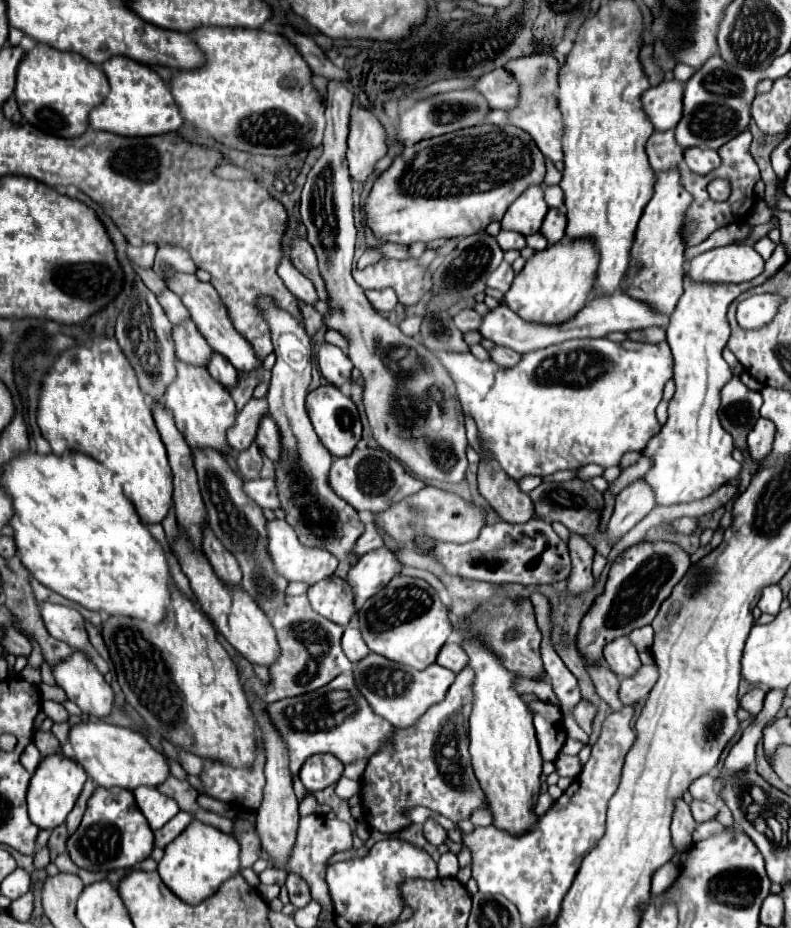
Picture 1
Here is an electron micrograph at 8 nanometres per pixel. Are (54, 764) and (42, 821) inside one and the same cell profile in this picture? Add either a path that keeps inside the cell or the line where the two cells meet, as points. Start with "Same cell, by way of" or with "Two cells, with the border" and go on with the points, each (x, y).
Same cell, by way of (45, 820)

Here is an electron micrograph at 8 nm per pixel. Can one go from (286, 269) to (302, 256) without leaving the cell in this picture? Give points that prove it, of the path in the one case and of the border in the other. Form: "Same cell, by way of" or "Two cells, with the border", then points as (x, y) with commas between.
Two cells, with the border (291, 259), (293, 265), (303, 275), (305, 275), (307, 279), (310, 279), (313, 282), (313, 285), (315, 286), (317, 295), (319, 296), (320, 300)

